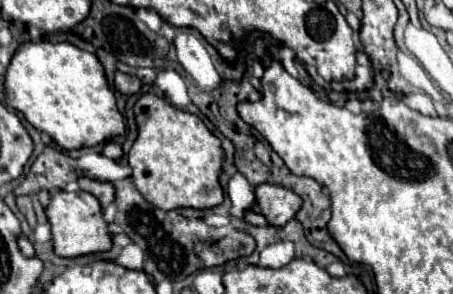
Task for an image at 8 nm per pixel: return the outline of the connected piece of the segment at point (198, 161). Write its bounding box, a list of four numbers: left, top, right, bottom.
[128,93,224,211]

